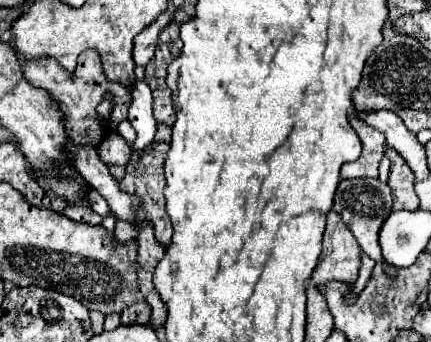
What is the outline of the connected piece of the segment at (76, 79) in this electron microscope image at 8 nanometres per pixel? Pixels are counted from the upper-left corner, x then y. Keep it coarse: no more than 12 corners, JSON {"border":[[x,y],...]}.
{"border":[[99,53],[74,72],[56,60],[24,60],[32,86],[56,100],[74,144],[98,146],[106,128],[96,106],[130,90],[104,78]]}

